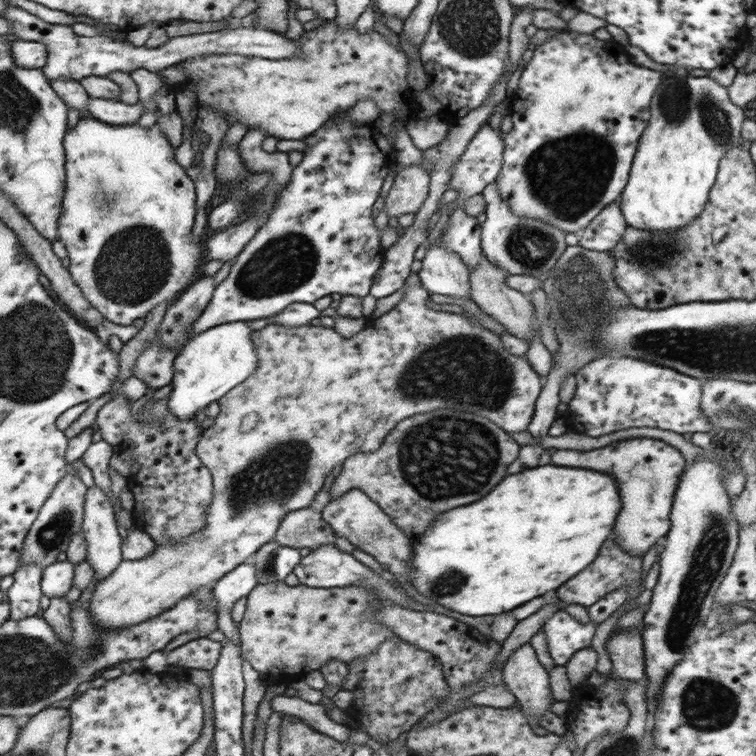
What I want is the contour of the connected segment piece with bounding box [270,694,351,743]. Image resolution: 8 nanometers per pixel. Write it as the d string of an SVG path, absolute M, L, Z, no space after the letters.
M278 694L270 700L273 711L290 714L302 719L310 728L330 736L336 741L350 742L351 728L348 725L333 721L320 703L310 703L300 697Z

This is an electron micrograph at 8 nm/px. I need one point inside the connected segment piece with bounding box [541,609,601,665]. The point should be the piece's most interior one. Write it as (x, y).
(564, 635)

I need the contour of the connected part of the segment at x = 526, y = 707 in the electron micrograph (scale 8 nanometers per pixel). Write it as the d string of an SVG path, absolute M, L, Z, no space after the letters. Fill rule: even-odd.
M532 642L514 650L503 666L503 674L503 684L516 696L530 726L538 728L542 714L555 700L548 671L538 660Z

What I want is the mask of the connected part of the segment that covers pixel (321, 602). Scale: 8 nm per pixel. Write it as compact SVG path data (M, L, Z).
M284 581L272 582L258 584L246 598L246 613L238 624L241 654L254 670L266 677L266 681L276 681L284 673L303 676L312 670L320 670L330 659L348 664L356 657L368 657L377 652L380 643L394 635L391 629L380 625L373 616L377 608L388 608L392 602L382 600L358 586L324 589L309 588L302 584L288 586Z

